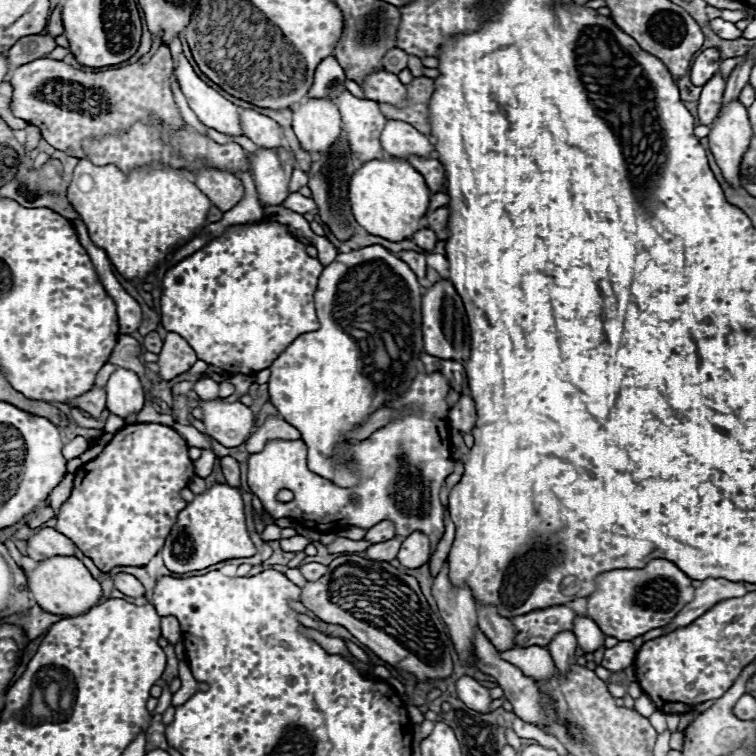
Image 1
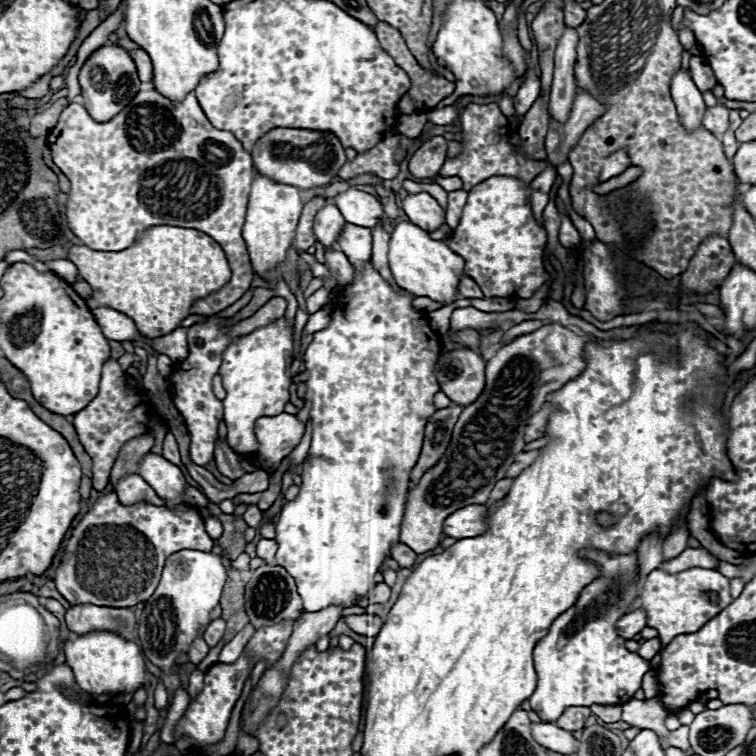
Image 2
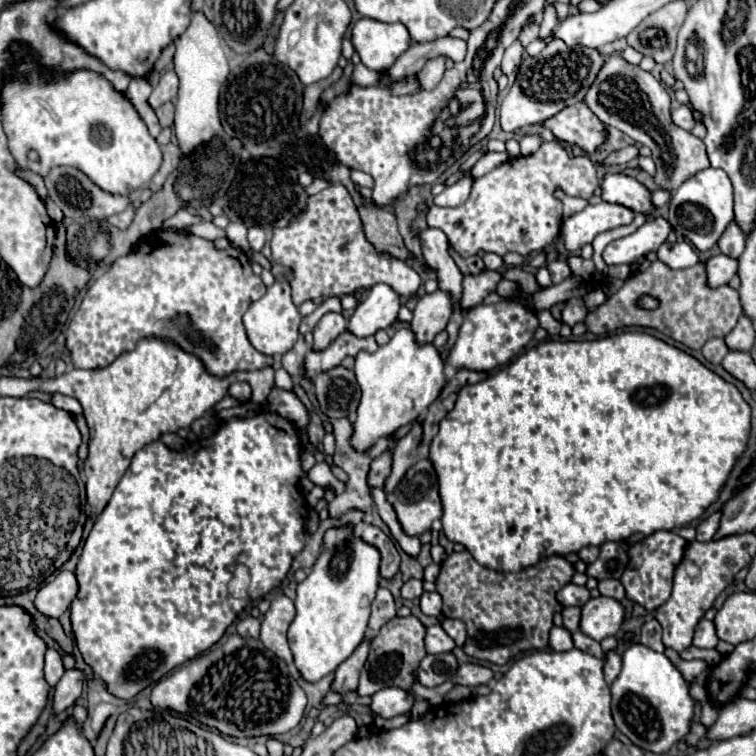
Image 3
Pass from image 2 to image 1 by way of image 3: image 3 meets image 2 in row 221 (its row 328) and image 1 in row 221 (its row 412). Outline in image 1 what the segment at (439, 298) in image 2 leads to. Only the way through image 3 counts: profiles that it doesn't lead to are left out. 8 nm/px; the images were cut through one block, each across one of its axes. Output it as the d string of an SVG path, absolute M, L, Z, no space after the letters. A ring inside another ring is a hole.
M374 158L364 162L350 178L348 200L356 222L374 236L386 238L390 242L400 242L412 236L426 214L430 202L430 190L408 160L402 158Z

